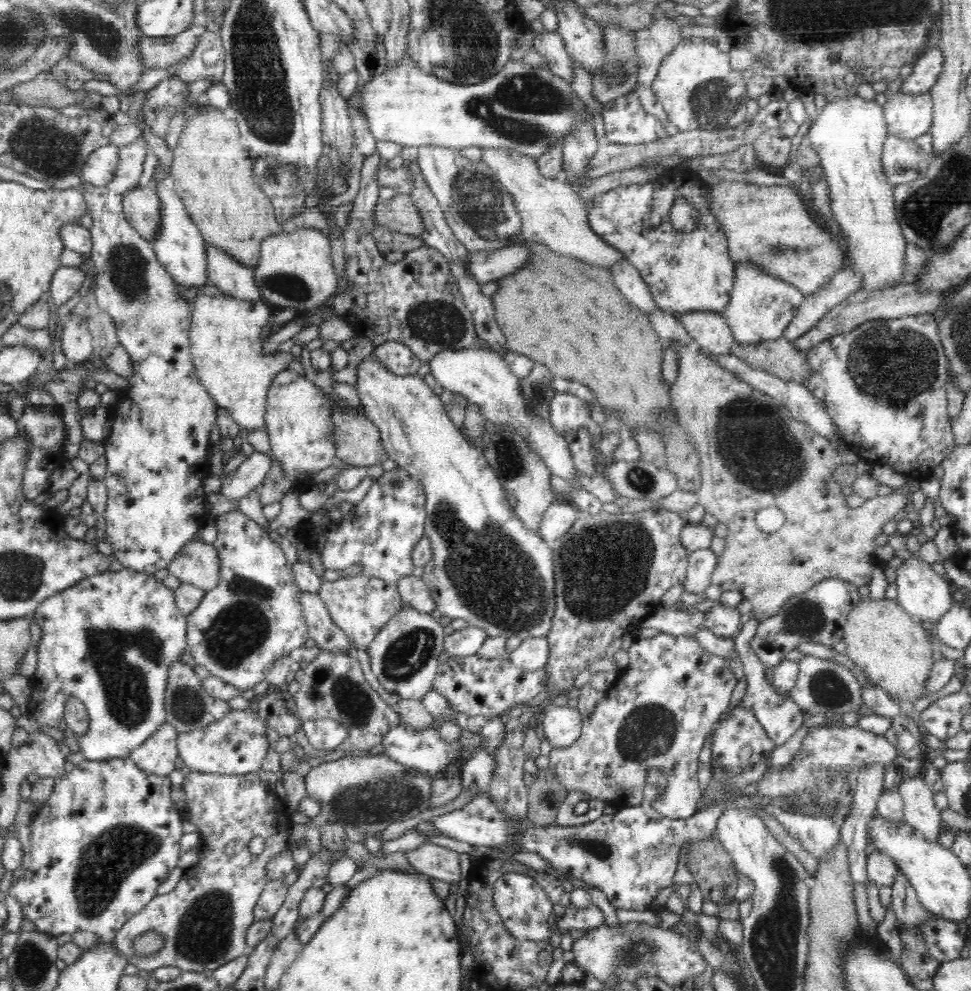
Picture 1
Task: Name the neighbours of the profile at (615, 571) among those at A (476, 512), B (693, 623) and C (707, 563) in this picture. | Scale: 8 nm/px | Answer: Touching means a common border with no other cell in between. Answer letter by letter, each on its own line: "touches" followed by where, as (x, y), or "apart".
A: touches (554, 588)
B: touches (649, 615)
C: touches (686, 568)

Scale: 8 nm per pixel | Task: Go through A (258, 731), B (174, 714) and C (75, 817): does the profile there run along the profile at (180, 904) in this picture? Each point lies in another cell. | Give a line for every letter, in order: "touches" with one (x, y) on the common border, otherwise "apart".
A: touches (224, 773)
B: apart
C: touches (131, 917)

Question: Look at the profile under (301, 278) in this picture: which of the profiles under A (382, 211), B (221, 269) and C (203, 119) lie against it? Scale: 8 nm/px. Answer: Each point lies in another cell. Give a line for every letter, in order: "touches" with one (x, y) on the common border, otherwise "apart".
A: apart
B: touches (255, 283)
C: touches (261, 243)

